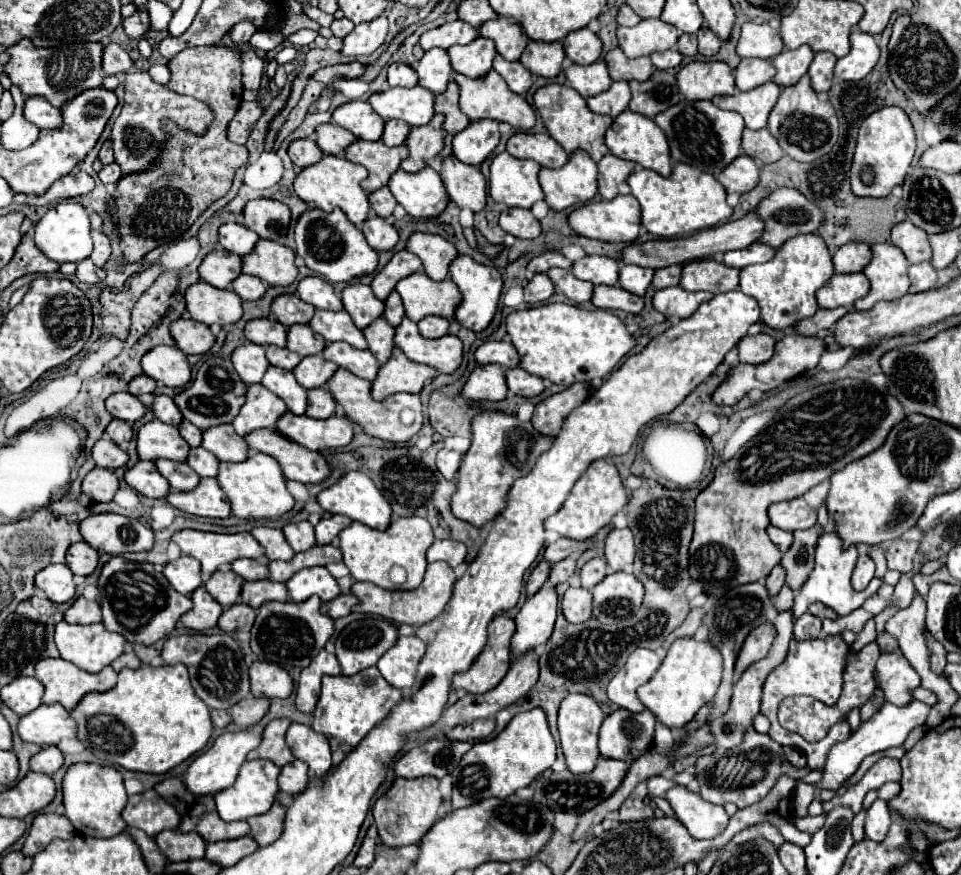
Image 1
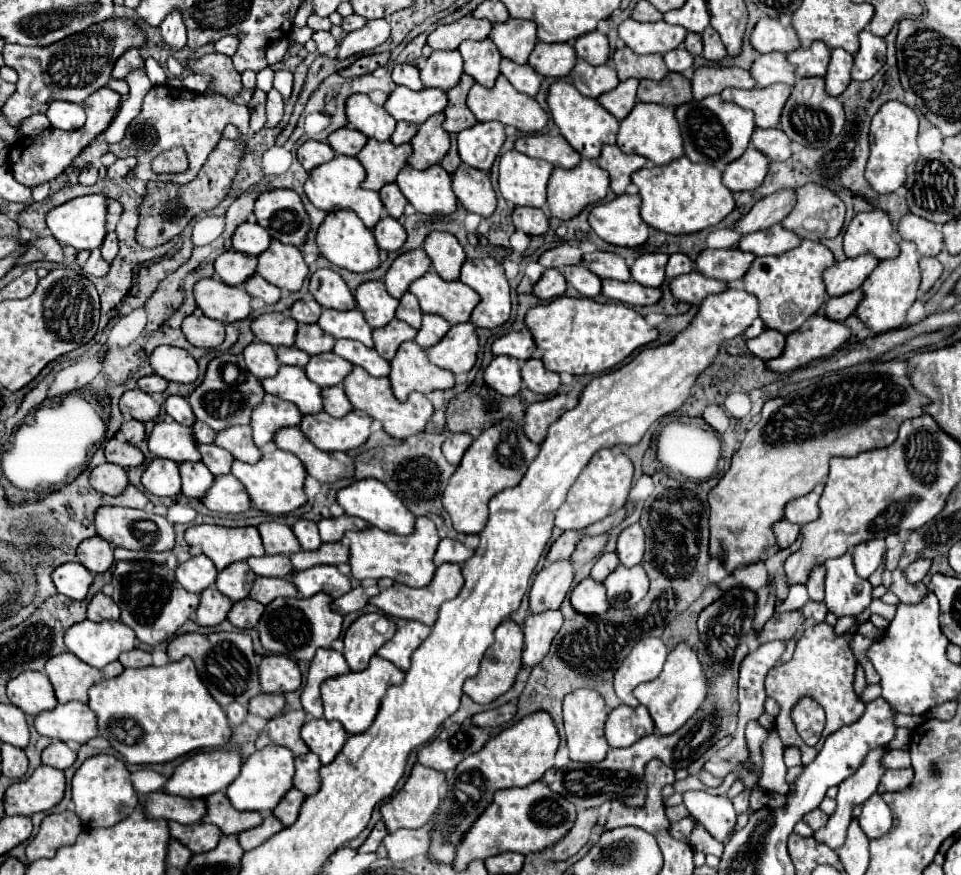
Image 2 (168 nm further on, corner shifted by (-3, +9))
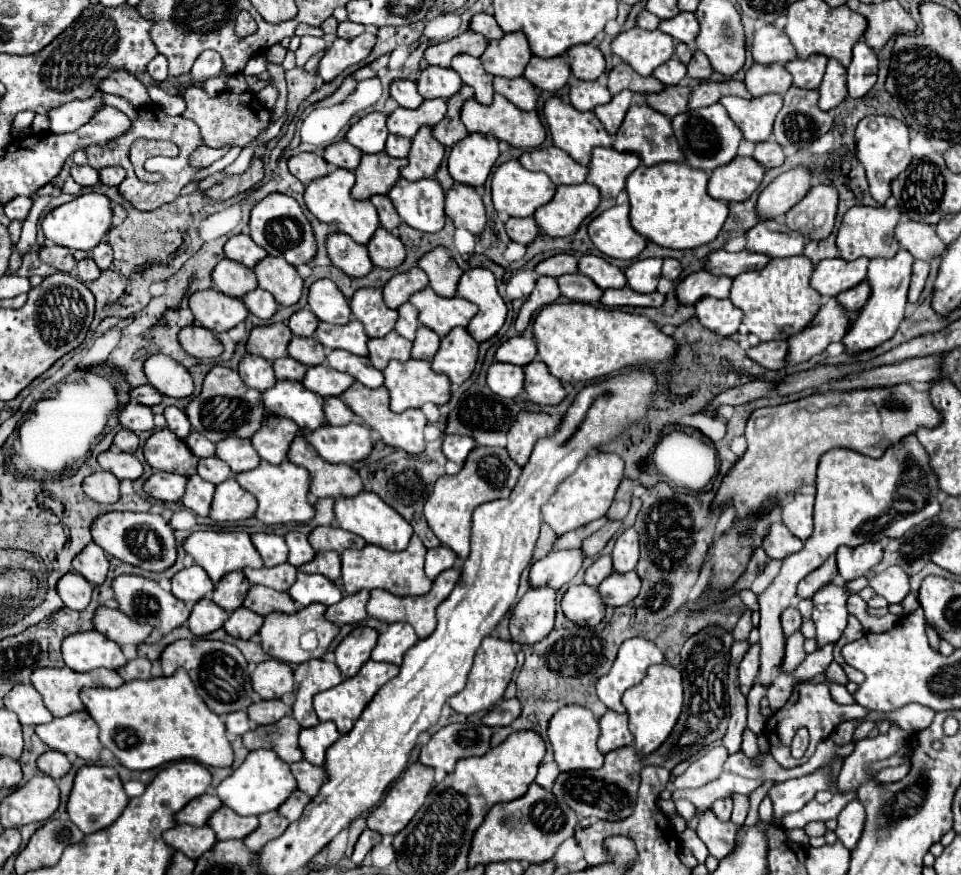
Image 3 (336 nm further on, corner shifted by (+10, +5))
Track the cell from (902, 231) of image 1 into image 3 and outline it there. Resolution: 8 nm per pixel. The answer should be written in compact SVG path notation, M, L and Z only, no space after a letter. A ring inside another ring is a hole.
M904 221L896 227L896 239L900 247L912 253L914 259L930 261L934 257L940 257L944 251L942 241L938 241L938 235L934 227L922 225L916 221Z

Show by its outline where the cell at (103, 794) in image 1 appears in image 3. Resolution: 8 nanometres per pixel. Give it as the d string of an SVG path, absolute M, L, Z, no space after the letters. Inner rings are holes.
M84 765L76 771L74 785L66 803L70 821L82 831L82 833L96 833L108 825L112 825L118 815L124 811L128 805L128 795L122 789L122 781L116 773L114 767L104 767L104 765Z

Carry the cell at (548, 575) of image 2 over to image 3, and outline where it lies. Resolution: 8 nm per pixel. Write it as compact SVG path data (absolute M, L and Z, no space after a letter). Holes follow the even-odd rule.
M580 549L552 551L530 567L530 587L550 585L552 589L560 589L578 573L582 561L584 557Z

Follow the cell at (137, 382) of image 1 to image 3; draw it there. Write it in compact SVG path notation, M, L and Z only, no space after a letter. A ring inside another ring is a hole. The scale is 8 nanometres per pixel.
M140 385L140 387L136 387L136 389L130 391L130 399L136 401L136 403L152 407L152 405L156 405L156 403L162 401L162 395L152 385Z

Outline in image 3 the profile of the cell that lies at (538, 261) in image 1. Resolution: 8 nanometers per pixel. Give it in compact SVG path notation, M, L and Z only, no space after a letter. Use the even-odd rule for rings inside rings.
M568 253L552 255L534 267L538 275L548 275L548 277L560 277L566 273L574 273L576 269L578 269L578 261L574 255L568 255Z

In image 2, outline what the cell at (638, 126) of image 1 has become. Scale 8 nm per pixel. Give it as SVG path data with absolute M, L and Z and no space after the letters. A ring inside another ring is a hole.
M637 103L633 111L621 121L617 145L623 153L637 153L653 161L655 165L667 165L683 155L681 129L675 119L675 109L657 103Z

